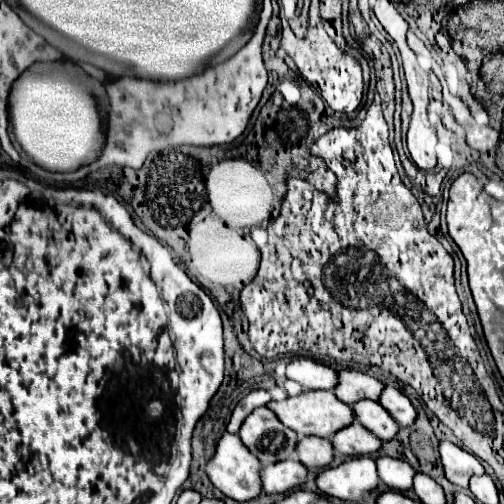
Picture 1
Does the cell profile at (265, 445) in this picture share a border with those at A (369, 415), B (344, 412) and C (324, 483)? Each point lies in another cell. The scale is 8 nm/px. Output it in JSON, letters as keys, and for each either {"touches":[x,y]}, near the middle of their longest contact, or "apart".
{"A":"apart","B":{"touches":[280,421]},"C":"apart"}

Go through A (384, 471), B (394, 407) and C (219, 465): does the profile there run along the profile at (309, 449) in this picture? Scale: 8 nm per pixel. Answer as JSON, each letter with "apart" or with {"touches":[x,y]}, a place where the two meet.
{"A":"apart","B":"apart","C":"apart"}

